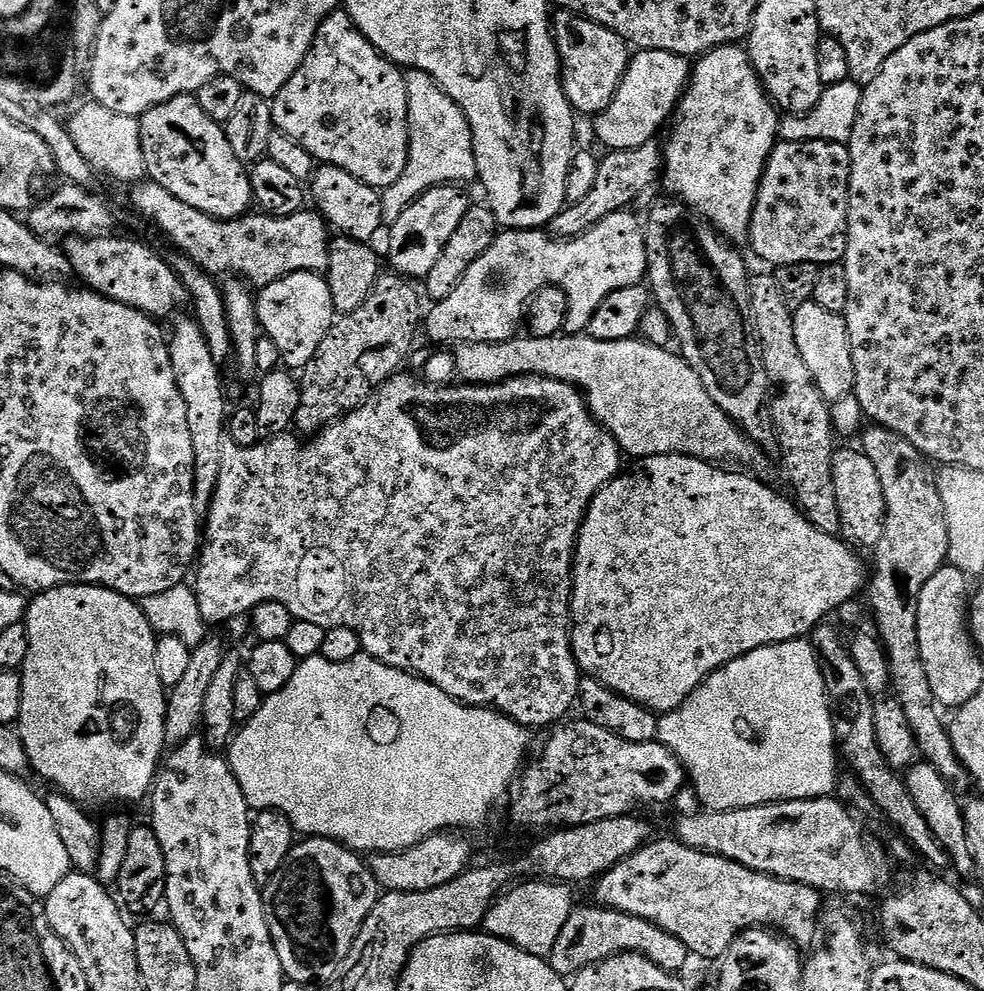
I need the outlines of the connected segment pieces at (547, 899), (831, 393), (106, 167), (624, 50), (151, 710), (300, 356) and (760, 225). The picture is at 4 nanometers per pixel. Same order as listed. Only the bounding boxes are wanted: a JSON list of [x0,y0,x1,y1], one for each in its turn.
[[494,878,574,957],[792,302,856,402],[66,102,148,186],[556,24,630,118],[18,584,168,804],[256,272,338,370],[747,140,851,268]]

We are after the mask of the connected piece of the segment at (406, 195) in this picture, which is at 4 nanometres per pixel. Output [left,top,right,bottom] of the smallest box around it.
[382,70,477,222]

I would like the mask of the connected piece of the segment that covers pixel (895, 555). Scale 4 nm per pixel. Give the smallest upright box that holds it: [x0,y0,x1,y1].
[862,426,962,774]

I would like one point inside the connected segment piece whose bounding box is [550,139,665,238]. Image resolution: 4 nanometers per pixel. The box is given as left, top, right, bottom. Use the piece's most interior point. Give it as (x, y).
(623, 176)

